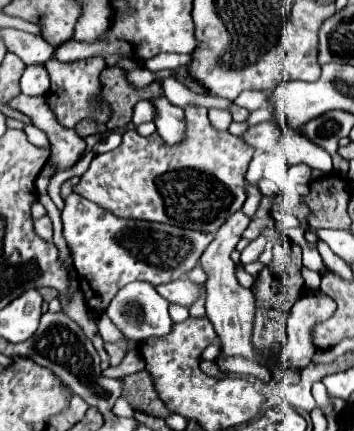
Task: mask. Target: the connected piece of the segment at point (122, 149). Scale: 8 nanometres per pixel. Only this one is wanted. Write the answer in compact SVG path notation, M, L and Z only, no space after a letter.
M200 106L184 108L190 116L190 136L176 146L166 146L158 134L140 136L136 130L126 130L122 134L122 144L110 152L96 154L90 168L82 176L80 184L74 188L80 196L108 208L116 216L136 218L148 222L166 222L172 226L200 230L214 234L234 212L238 212L246 200L246 170L252 160L254 150L238 136L230 132L216 130L208 120L208 110Z

